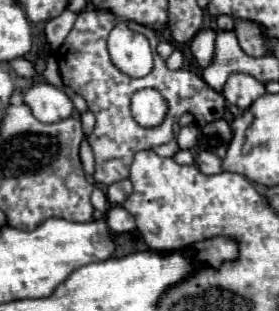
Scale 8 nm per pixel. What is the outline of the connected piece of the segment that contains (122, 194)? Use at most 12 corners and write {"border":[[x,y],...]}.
{"border":[[129,179],[117,181],[107,191],[109,201],[125,201],[131,193]]}

